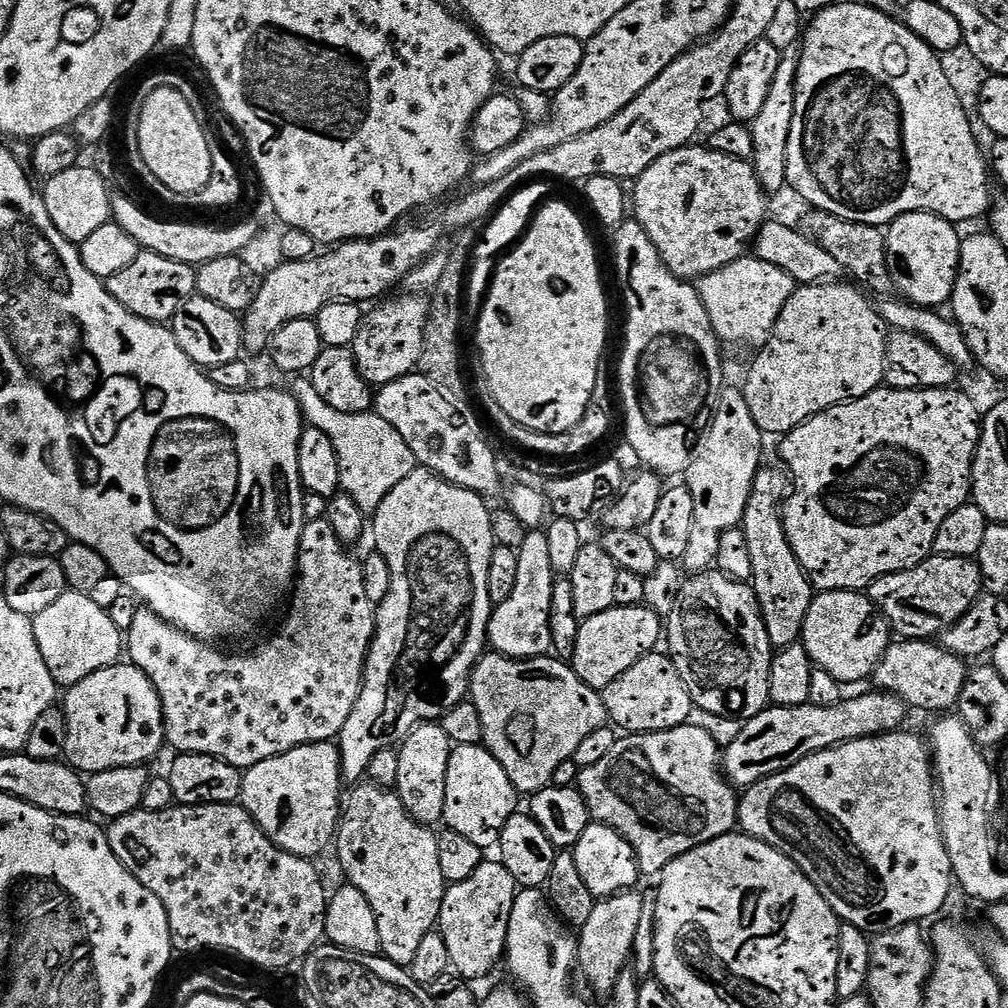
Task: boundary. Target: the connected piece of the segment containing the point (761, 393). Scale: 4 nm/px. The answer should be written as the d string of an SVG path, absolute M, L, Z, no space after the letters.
M844 283L797 287L774 326L772 337L765 347L759 349L757 356L760 357L753 362L748 372L748 385L743 385L742 391L761 433L773 432L776 438L783 437L827 408L846 400L862 398L885 383L889 329L880 317L877 305L871 304L867 300L869 297L859 287Z

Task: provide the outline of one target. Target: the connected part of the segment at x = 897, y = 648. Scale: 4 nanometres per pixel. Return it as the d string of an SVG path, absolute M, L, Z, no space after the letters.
M900 638L889 643L886 654L878 662L874 673L875 687L886 692L892 692L898 698L902 698L909 709L921 708L924 712L944 714L957 707L963 687L967 684L970 668L969 665L964 664L967 663L961 657L950 654L939 643Z

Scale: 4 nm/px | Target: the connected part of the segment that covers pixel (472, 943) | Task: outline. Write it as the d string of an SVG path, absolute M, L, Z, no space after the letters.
M496 858L485 859L466 882L445 887L438 930L442 938L446 938L446 950L450 950L450 962L456 975L477 982L490 975L499 960L501 963L505 959L510 918L517 895L514 874L510 874L510 870Z

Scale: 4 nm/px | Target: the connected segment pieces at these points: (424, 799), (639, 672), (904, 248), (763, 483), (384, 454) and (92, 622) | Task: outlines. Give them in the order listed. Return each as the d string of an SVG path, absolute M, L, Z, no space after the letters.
M436 722L420 724L412 729L399 747L398 782L395 791L407 812L420 824L434 826L444 817L446 771L449 770L451 749L452 745L443 725Z
M660 650L634 662L626 674L614 678L614 682L602 690L602 695L609 721L628 734L670 730L693 719L694 705L690 690L682 674L678 674L678 666L671 655Z
M911 212L902 214L886 228L886 255L888 269L892 271L893 285L900 288L899 295L919 308L939 309L940 304L947 305L956 286L956 275L960 272L960 241L962 239L957 225L932 212Z
M762 466L756 472L756 481L752 483L752 493L746 502L744 511L744 523L742 525L746 534L747 545L750 546L750 566L752 567L752 588L756 591L756 597L762 610L762 618L766 622L766 634L770 634L770 642L773 649L779 650L797 643L801 639L806 614L812 605L814 589L808 581L808 575L804 573L804 567L798 562L794 550L786 536L784 529L783 507L785 500L790 495L790 476L783 467L768 468Z
M296 378L290 385L290 391L300 404L301 413L311 427L322 430L338 450L338 466L340 467L340 487L343 495L350 496L358 502L365 514L374 514L378 506L406 478L415 472L418 463L402 436L385 418L369 410L366 412L343 412L334 410L326 398L314 390L311 379Z
M65 590L58 602L31 617L38 650L42 650L42 658L57 685L82 682L82 678L90 678L90 674L109 668L121 659L122 628L112 621L112 615L109 609L96 605L89 593Z

